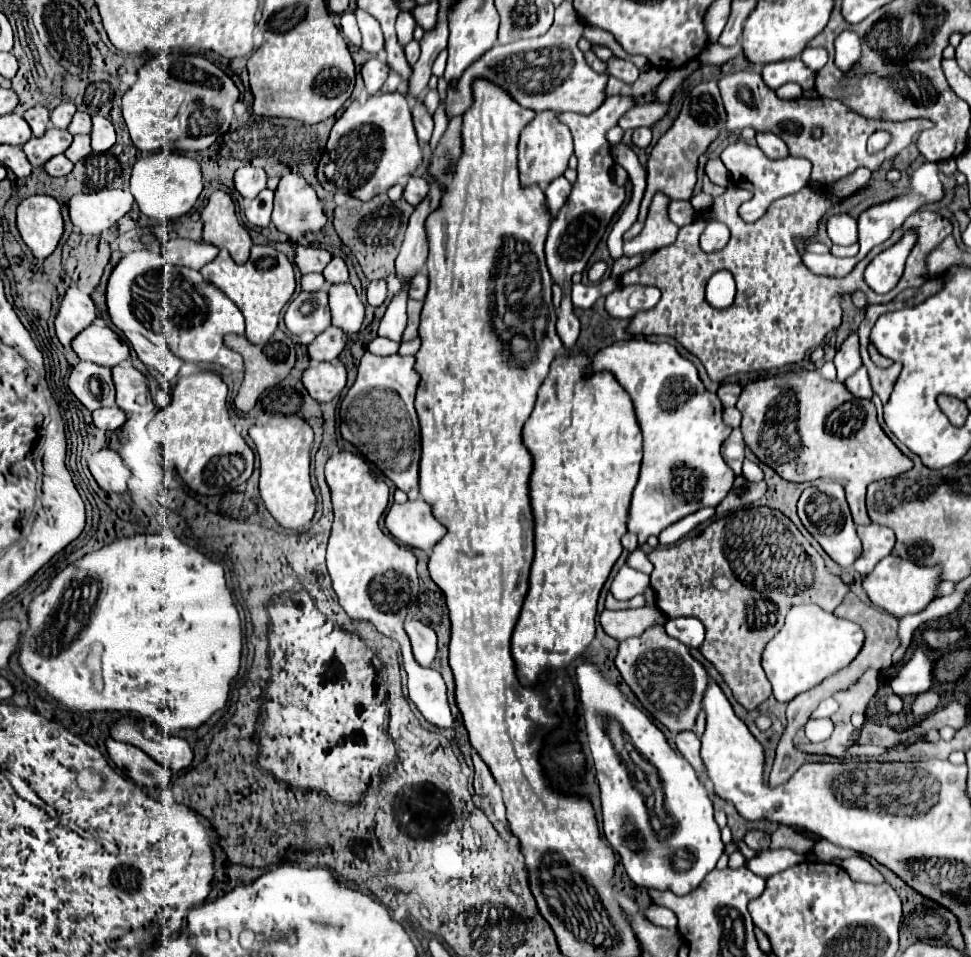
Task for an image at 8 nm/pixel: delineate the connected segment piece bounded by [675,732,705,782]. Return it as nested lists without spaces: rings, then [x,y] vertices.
[[[679,732],[675,736],[675,744],[677,744],[677,750],[687,758],[687,762],[699,774],[701,782],[705,782],[705,764],[699,756],[699,738],[693,732]]]

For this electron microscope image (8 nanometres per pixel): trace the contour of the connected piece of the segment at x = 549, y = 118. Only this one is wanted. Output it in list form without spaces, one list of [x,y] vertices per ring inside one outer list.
[[[541,112],[535,116],[531,124],[525,126],[519,140],[519,174],[523,186],[541,186],[547,188],[557,176],[563,176],[567,170],[567,162],[573,154],[573,140],[571,132],[565,124],[557,120],[557,114],[553,112]]]

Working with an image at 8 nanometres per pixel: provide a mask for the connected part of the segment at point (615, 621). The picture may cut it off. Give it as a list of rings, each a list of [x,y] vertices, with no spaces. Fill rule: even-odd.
[[[637,608],[637,610],[603,610],[601,626],[603,630],[615,638],[625,640],[631,636],[639,636],[649,628],[653,622],[665,624],[665,616],[657,608]]]

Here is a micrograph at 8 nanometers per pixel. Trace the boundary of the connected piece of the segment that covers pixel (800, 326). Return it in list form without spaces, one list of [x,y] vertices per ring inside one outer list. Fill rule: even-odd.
[[[729,184],[729,188],[715,198],[713,202],[713,218],[721,220],[729,226],[731,230],[731,240],[727,242],[727,246],[719,252],[703,252],[699,248],[699,236],[705,230],[705,222],[697,220],[689,226],[683,226],[679,230],[677,240],[671,246],[665,246],[661,250],[657,250],[647,262],[643,262],[641,266],[629,270],[627,274],[623,274],[621,284],[629,286],[629,282],[635,284],[647,284],[647,286],[657,286],[661,290],[661,300],[657,302],[655,308],[645,310],[641,314],[637,314],[631,320],[629,332],[631,334],[667,334],[667,336],[675,336],[679,338],[679,342],[689,348],[707,368],[711,380],[715,382],[723,382],[725,378],[733,376],[733,374],[741,374],[741,372],[757,372],[757,370],[773,370],[773,368],[781,368],[785,364],[793,364],[793,362],[801,362],[807,354],[807,350],[813,350],[815,346],[819,346],[819,342],[825,338],[825,334],[833,328],[837,328],[841,324],[841,306],[839,300],[843,294],[853,292],[853,290],[863,290],[867,294],[869,304],[881,304],[881,302],[889,302],[893,300],[903,288],[919,288],[925,280],[927,280],[927,256],[929,252],[939,246],[951,232],[953,232],[953,224],[949,218],[935,214],[935,212],[919,212],[919,214],[911,214],[905,222],[905,226],[899,230],[903,232],[915,232],[917,234],[917,244],[913,246],[913,250],[909,252],[907,264],[905,264],[905,272],[901,276],[901,282],[889,292],[889,294],[875,294],[863,280],[863,272],[867,268],[867,264],[883,250],[887,250],[891,244],[885,242],[881,246],[875,246],[853,270],[853,274],[845,276],[845,278],[825,278],[825,276],[817,276],[813,272],[809,272],[801,260],[801,252],[799,252],[799,244],[805,244],[809,240],[813,240],[813,236],[817,234],[819,222],[823,220],[823,216],[827,214],[827,210],[831,208],[831,200],[823,194],[823,192],[815,192],[809,186],[805,186],[803,190],[785,196],[781,200],[775,200],[767,214],[757,220],[755,224],[745,224],[737,210],[745,200],[751,200],[753,192],[749,190],[741,190],[735,184]],[[717,270],[729,270],[735,276],[737,282],[737,296],[733,306],[729,308],[713,308],[707,300],[705,300],[705,284],[707,280],[717,272]]]

